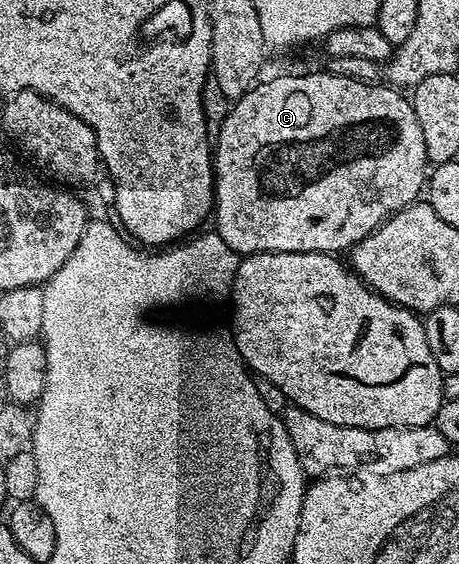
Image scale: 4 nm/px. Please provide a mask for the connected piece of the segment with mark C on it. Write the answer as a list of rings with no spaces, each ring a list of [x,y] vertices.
[[[326,70],[320,72],[309,72],[306,76],[277,76],[274,80],[262,79],[260,82],[254,83],[253,87],[245,93],[230,107],[229,112],[225,116],[225,121],[221,123],[221,127],[215,132],[215,147],[213,148],[213,198],[215,201],[215,220],[217,216],[216,235],[223,238],[223,242],[227,242],[227,246],[231,246],[231,250],[240,254],[242,257],[250,256],[256,252],[328,252],[330,254],[341,254],[346,250],[352,249],[354,244],[360,242],[363,238],[367,238],[367,234],[371,234],[377,227],[393,216],[399,210],[403,210],[407,205],[414,203],[424,193],[427,183],[427,169],[430,167],[427,158],[427,146],[423,146],[423,132],[419,130],[419,118],[415,118],[415,110],[412,103],[408,99],[405,100],[400,91],[392,86],[386,86],[384,83],[369,83],[367,81],[359,81],[351,77],[336,77],[335,74]]]

